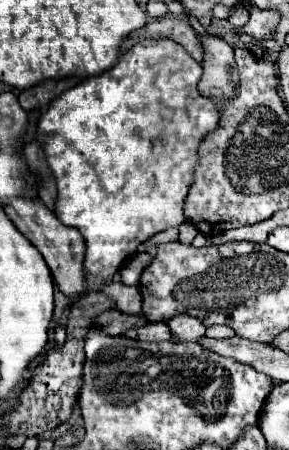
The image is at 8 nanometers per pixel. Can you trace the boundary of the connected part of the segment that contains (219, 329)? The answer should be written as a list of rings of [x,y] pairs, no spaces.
[[[214,325],[206,330],[205,335],[215,339],[232,338],[234,330],[226,325]]]

